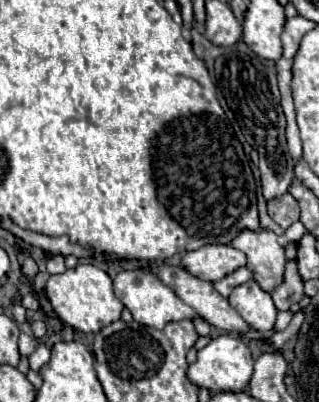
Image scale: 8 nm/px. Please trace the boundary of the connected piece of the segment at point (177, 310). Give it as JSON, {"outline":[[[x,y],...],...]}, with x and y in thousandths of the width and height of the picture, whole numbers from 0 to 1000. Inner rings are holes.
{"outline":[[[379,672],[354,692],[354,711],[361,711],[361,736],[411,771],[423,801],[436,801],[448,811],[473,811],[473,816],[505,821],[530,801],[549,801],[549,796],[605,796],[611,791],[605,766],[592,766],[524,706],[511,706],[467,672],[417,672],[417,677]]]}

